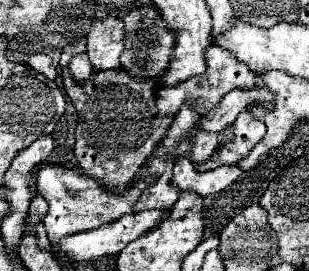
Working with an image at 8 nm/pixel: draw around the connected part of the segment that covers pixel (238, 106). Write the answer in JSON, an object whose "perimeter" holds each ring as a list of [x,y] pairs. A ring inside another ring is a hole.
{"perimeter":[[[253,87],[253,89],[233,89],[229,91],[219,103],[217,107],[213,107],[203,119],[201,119],[201,127],[207,131],[221,131],[227,125],[231,125],[235,121],[235,117],[249,109],[253,103],[275,103],[275,95],[265,87]]]}

